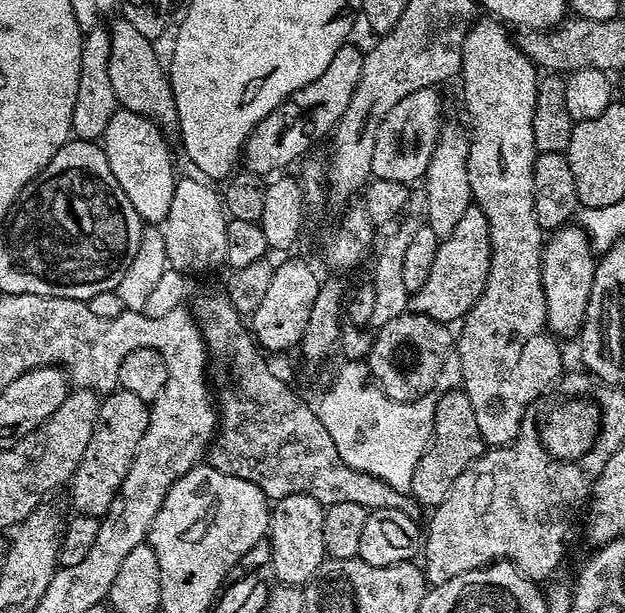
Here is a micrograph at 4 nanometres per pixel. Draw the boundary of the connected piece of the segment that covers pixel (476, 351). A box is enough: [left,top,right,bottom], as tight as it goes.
[456,18,562,446]

